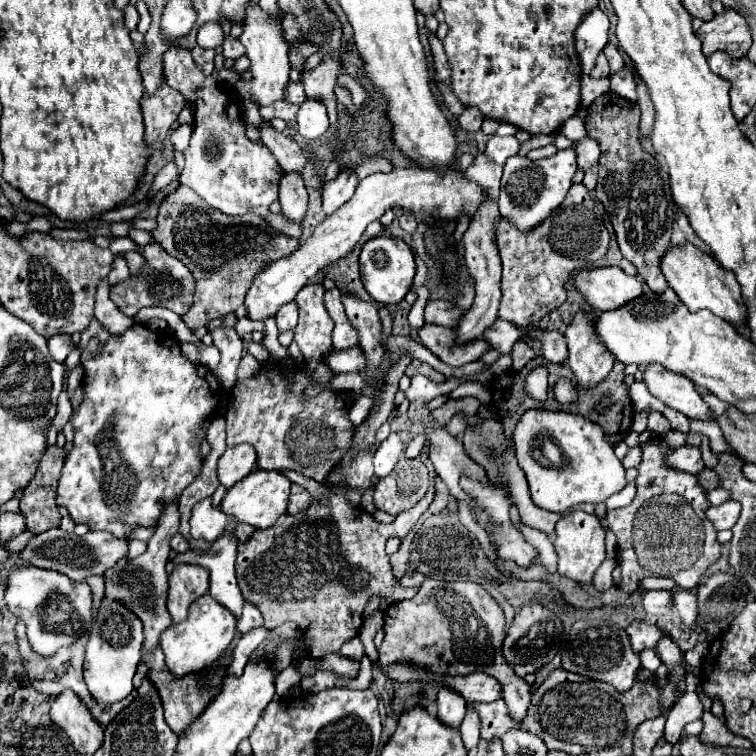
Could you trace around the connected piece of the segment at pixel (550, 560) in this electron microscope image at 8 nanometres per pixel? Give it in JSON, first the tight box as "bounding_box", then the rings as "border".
{"bounding_box":[510,502,558,574],"border":[[[512,502],[512,508],[510,508],[510,514],[512,514],[512,524],[516,524],[516,528],[522,532],[522,536],[526,538],[526,542],[536,548],[536,556],[534,556],[534,560],[532,560],[530,566],[538,566],[540,564],[540,566],[546,568],[548,574],[556,574],[558,556],[556,556],[556,550],[554,550],[550,538],[544,532],[522,524],[520,514],[518,514],[518,508],[516,508],[514,502]]]}

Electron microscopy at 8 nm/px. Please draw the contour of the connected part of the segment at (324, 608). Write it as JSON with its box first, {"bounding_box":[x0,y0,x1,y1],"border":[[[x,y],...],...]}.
{"bounding_box":[236,462,436,660],"border":[[[429,462],[427,466],[430,475],[430,484],[424,498],[410,510],[402,512],[402,520],[396,520],[390,526],[384,526],[376,522],[366,510],[352,508],[348,500],[342,494],[328,494],[322,498],[316,498],[316,502],[296,516],[280,516],[274,526],[266,530],[254,532],[252,540],[246,544],[238,544],[238,560],[236,560],[236,578],[238,586],[242,590],[244,600],[258,606],[258,610],[264,616],[264,628],[272,630],[284,622],[296,622],[302,630],[304,638],[310,642],[310,656],[316,660],[322,660],[326,654],[338,652],[340,646],[354,638],[358,634],[358,628],[362,626],[362,616],[366,604],[378,596],[384,604],[402,602],[406,598],[412,598],[418,588],[404,588],[392,572],[392,564],[388,560],[388,554],[384,552],[386,540],[394,536],[394,532],[410,532],[410,528],[418,522],[418,518],[428,510],[428,506],[434,500],[436,494],[434,478],[436,476],[434,466]]]}

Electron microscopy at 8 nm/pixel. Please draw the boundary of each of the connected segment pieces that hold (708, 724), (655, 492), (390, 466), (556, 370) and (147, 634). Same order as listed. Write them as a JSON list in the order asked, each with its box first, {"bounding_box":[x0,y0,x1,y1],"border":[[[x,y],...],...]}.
[{"bounding_box":[700,712,752,748],"border":[[[704,712],[702,716],[704,720],[704,730],[700,732],[700,736],[708,742],[726,742],[726,744],[732,744],[732,746],[740,746],[740,748],[752,748],[752,742],[748,738],[740,738],[736,734],[732,734],[726,726],[724,726],[724,718],[718,718],[714,716],[712,712]]]},{"bounding_box":[608,440,720,594],"border":[[[662,440],[642,444],[642,462],[638,464],[638,494],[630,506],[608,510],[610,530],[618,538],[618,564],[622,568],[620,588],[632,594],[638,580],[646,576],[672,578],[678,588],[694,590],[706,570],[720,558],[716,530],[708,524],[704,512],[710,506],[694,474],[670,470],[664,466],[664,454],[670,452]]]},{"bounding_box":[374,434,404,478],"border":[[[390,434],[384,442],[380,442],[374,454],[374,476],[386,478],[394,470],[402,450],[404,450],[404,444],[398,438],[398,434]]]},{"bounding_box":[546,362,572,392],"border":[[[546,362],[546,368],[550,370],[550,392],[554,390],[552,384],[556,384],[558,378],[572,378],[572,372],[568,374],[568,368],[566,368],[566,366],[556,366],[556,364]]]},{"bounding_box":[106,500,180,650],"border":[[[178,500],[170,502],[160,516],[152,538],[148,540],[148,550],[138,558],[124,558],[114,568],[110,568],[106,578],[106,598],[114,598],[124,602],[142,622],[144,622],[144,646],[154,650],[160,646],[160,634],[172,624],[172,618],[166,608],[166,596],[168,596],[168,574],[166,574],[166,562],[170,552],[170,540],[178,532],[180,526],[180,510]]]}]

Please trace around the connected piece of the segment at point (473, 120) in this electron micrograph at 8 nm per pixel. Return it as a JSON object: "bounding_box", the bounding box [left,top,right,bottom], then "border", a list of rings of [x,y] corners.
{"bounding_box":[457,108,484,134],"border":[[[466,108],[466,110],[458,116],[457,123],[464,132],[474,134],[474,132],[478,132],[478,130],[480,130],[482,120],[484,120],[484,118],[476,112],[476,108]]]}

